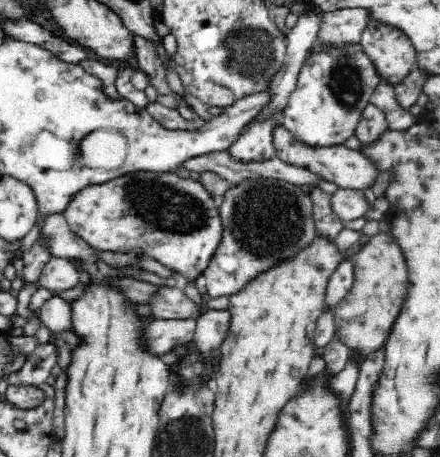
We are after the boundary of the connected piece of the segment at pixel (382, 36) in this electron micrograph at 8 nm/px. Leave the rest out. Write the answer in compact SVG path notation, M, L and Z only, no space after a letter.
M371 20L360 43L381 71L383 80L397 84L416 66L417 50L411 38L386 21Z

